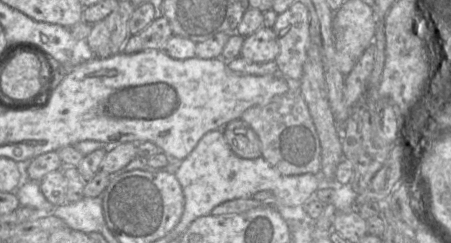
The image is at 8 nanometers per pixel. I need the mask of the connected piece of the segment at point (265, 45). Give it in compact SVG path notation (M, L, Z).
M261 27L244 37L240 56L254 63L274 61L279 54L279 44L272 28Z

